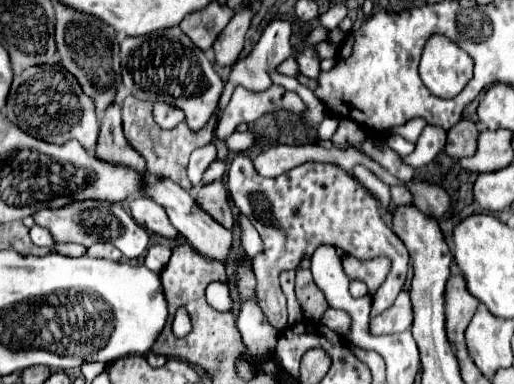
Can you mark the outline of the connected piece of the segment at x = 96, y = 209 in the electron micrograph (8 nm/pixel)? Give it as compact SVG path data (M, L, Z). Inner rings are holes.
M97 199L71 201L67 207L61 209L41 209L33 213L33 219L39 227L49 229L57 243L79 243L83 247L91 247L95 243L105 241L115 245L127 259L141 257L149 247L149 233L143 227L139 227L119 203L107 203Z

